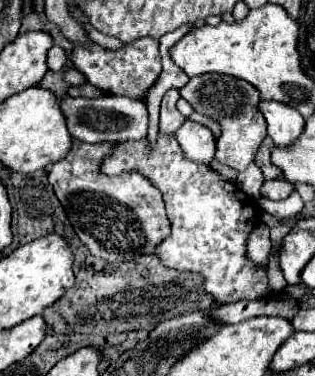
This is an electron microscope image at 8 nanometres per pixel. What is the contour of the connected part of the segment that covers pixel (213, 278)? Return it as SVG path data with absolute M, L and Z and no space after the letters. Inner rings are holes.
M158 134L154 144L146 138L114 144L112 152L100 164L100 172L106 176L132 170L146 176L164 194L168 220L172 226L170 236L156 248L156 256L164 266L202 276L204 294L216 304L260 300L272 294L268 288L266 268L256 266L246 254L248 236L260 222L260 210L254 206L252 198L240 190L240 186L224 180L208 164L188 160L174 134Z

